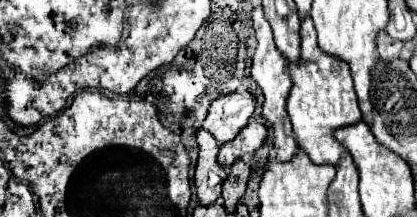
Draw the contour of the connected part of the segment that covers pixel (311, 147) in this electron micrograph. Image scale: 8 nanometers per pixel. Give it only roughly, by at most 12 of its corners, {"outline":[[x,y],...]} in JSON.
{"outline":[[310,16],[286,100],[296,142],[314,164],[338,164],[336,128],[358,108],[344,60],[326,56]]}

